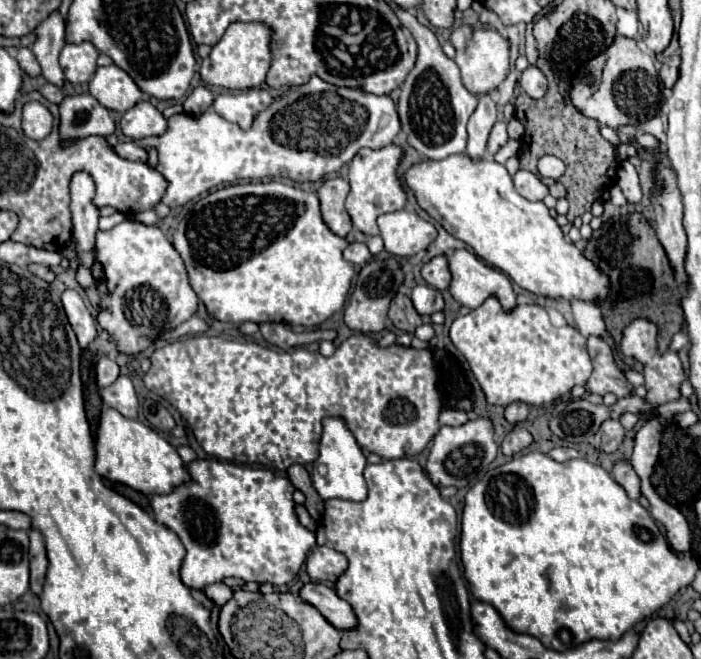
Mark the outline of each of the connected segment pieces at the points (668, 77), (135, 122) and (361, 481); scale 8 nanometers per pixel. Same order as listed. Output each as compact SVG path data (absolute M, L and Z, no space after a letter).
M675 54L675 56L673 56L669 62L665 62L665 64L661 66L661 70L659 70L659 76L661 76L661 80L663 80L663 84L665 84L667 88L671 88L671 86L675 84L677 70L679 70L679 56Z
M143 100L123 114L121 130L131 140L161 136L167 130L167 118L149 100Z
M339 416L323 418L319 458L313 462L313 472L311 472L313 486L319 492L319 496L323 500L345 498L345 500L355 500L355 502L367 498L367 484L365 484L365 478L363 478L365 464L367 464L365 454L363 454L361 446L357 444L355 436L351 434L351 430L347 428L345 420L339 418Z

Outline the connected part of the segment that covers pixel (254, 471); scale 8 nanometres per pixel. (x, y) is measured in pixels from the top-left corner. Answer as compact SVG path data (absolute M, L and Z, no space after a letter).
M197 458L189 462L185 470L191 476L189 482L175 486L171 494L155 494L151 498L155 520L171 528L187 550L181 566L183 584L193 590L203 590L227 576L237 576L245 582L269 580L275 586L289 584L303 566L307 552L315 546L315 532L303 528L295 516L295 502L291 498L295 488L289 478L265 468L237 466L217 458Z

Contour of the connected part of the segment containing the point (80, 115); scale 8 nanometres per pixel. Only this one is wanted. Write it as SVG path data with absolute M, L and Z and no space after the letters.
M91 94L65 96L65 100L59 104L59 112L63 144L91 134L107 136L115 132L115 122L109 110L103 108Z

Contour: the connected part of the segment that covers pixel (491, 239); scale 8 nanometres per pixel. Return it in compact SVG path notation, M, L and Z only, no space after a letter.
M451 154L445 160L427 160L409 168L407 184L431 218L467 242L485 262L511 276L523 290L563 300L601 302L609 298L609 276L565 238L543 202L529 202L515 190L503 164L493 160L471 162L465 154Z

